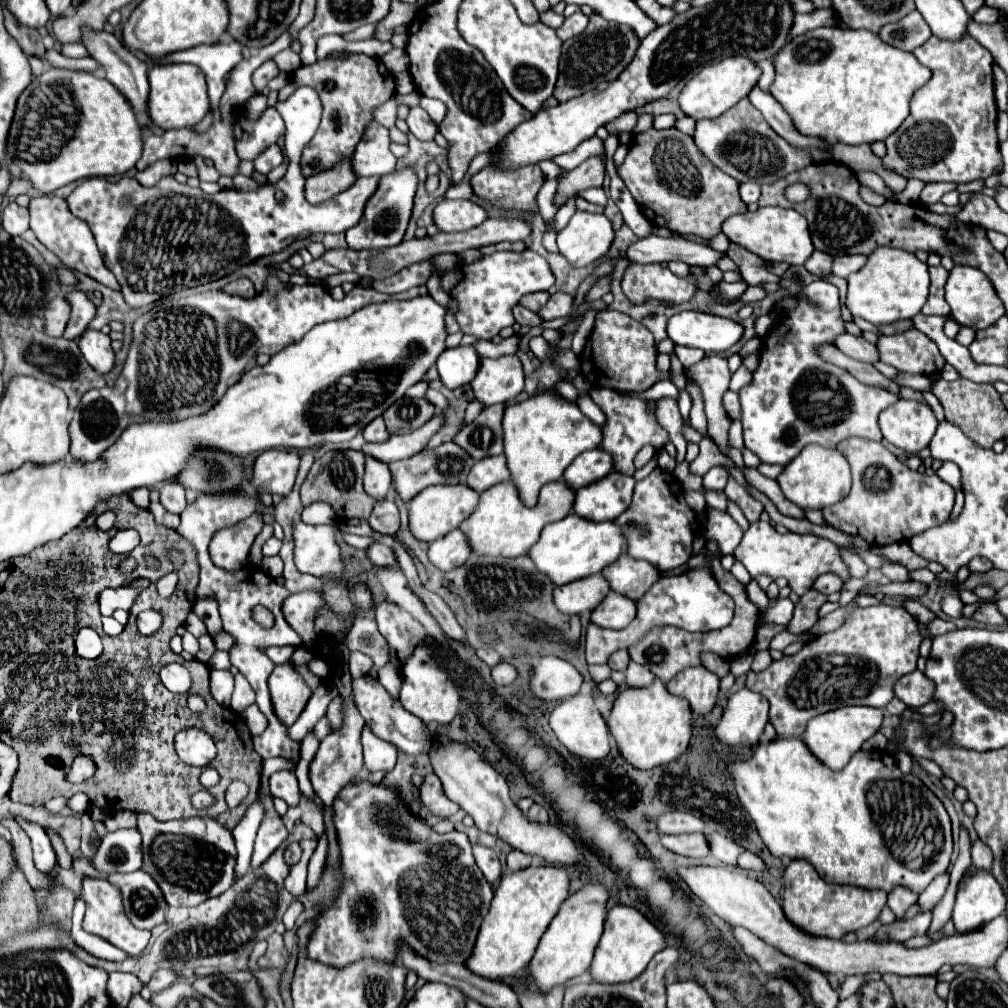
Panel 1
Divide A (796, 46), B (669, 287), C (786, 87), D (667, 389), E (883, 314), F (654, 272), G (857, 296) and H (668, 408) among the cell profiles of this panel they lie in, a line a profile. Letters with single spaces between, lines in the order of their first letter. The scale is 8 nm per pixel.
A C
B F
D
E G
H

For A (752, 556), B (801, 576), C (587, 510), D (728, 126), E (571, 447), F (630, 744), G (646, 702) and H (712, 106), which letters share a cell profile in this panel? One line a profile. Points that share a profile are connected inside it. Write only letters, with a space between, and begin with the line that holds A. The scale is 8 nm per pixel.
A B
C
D
E
F G
H

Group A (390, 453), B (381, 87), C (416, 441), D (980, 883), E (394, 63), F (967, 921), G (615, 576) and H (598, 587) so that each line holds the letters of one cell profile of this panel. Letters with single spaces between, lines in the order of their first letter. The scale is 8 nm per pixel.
A C
B
D F
E
G
H

